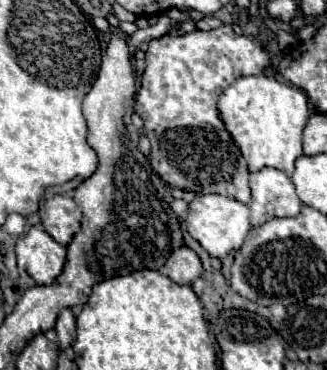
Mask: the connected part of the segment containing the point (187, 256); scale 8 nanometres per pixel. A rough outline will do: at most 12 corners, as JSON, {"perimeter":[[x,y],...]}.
{"perimeter":[[183,246],[159,272],[177,284],[193,284],[203,274],[199,256]]}

